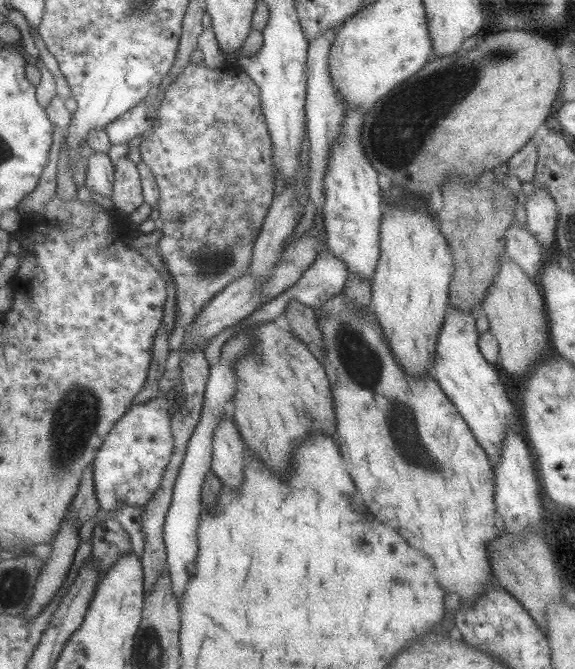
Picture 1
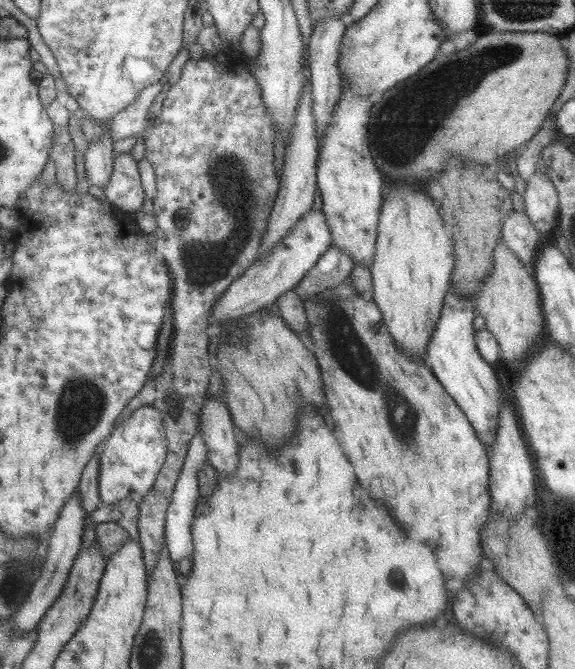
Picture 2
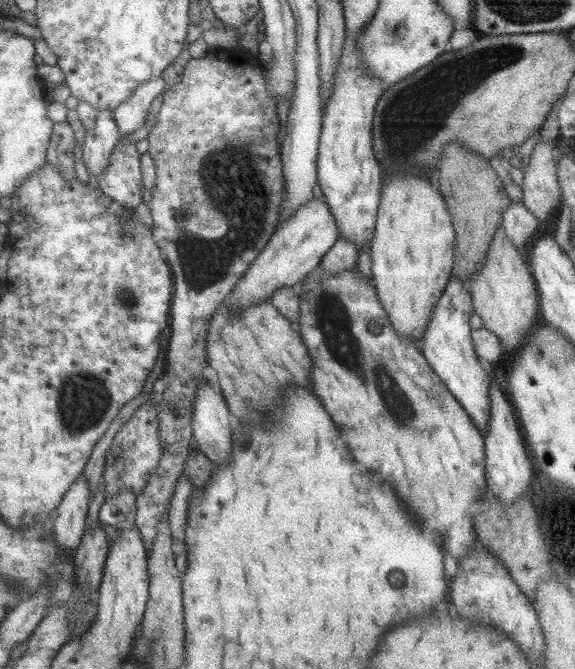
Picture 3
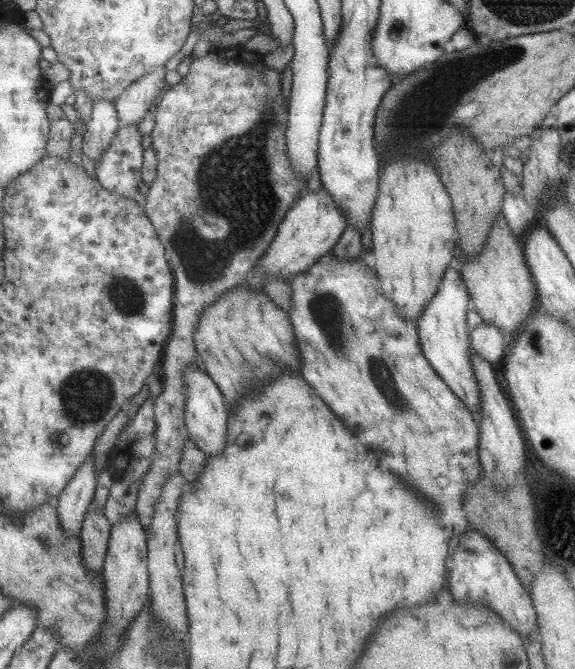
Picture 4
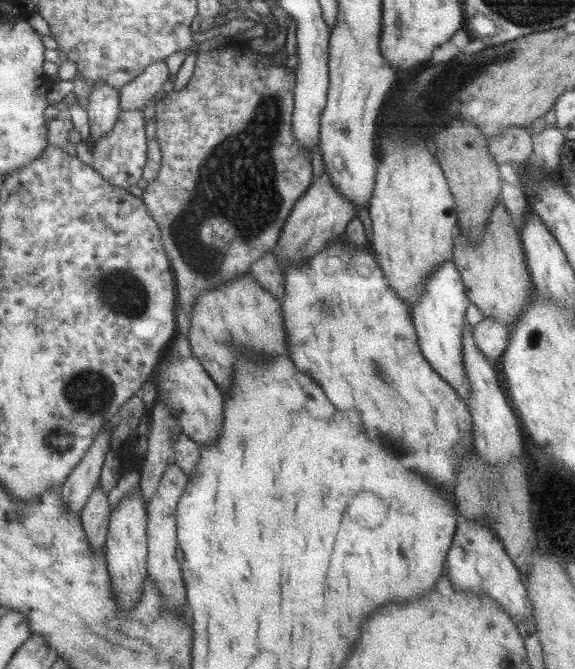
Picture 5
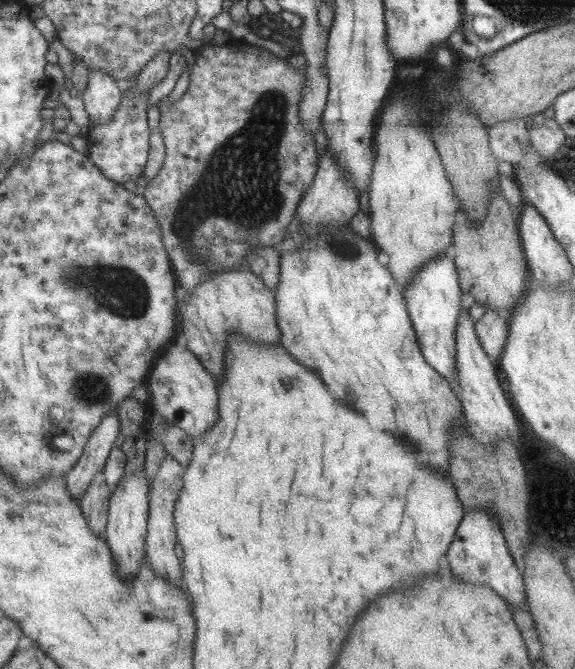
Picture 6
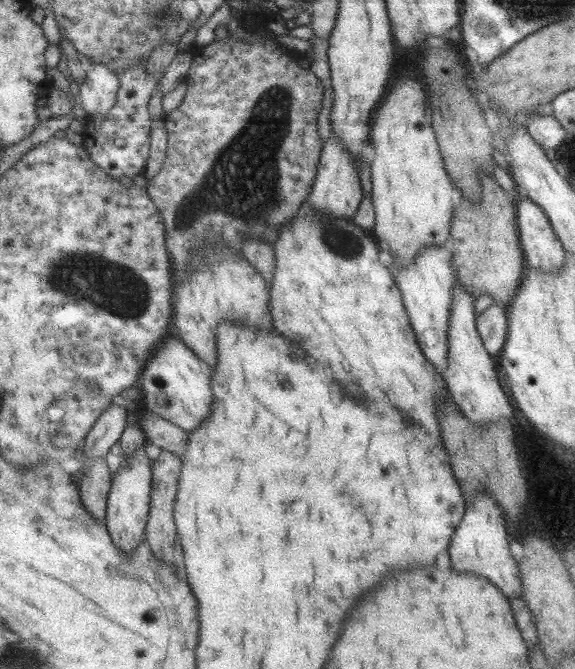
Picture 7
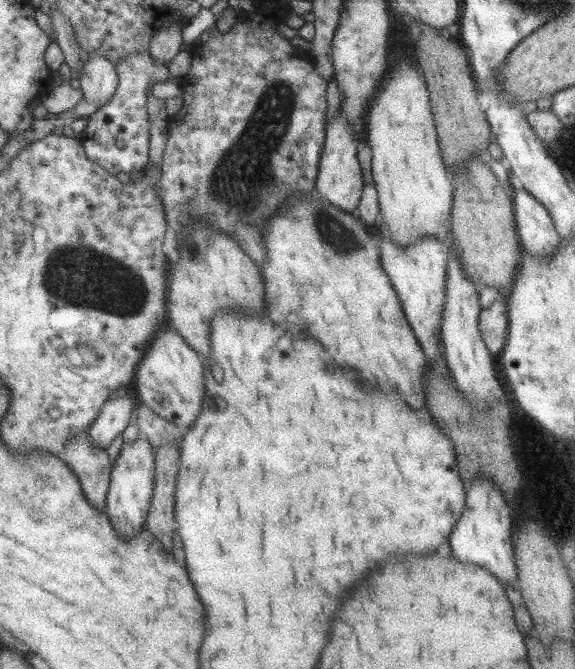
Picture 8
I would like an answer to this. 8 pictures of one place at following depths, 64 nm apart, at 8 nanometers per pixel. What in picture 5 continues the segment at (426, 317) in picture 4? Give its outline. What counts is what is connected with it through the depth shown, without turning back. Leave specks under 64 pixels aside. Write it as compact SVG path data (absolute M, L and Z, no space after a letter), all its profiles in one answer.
M452 259L446 260L440 264L438 268L428 276L428 281L424 286L422 295L409 306L411 310L410 317L412 318L414 329L418 338L418 345L423 359L431 366L431 369L447 383L451 389L455 390L457 397L467 404L470 399L467 397L469 393L469 384L467 384L467 377L465 377L465 370L463 370L463 351L462 351L462 332L465 324L465 311L469 300L465 294L463 283L460 279L460 274L454 265Z

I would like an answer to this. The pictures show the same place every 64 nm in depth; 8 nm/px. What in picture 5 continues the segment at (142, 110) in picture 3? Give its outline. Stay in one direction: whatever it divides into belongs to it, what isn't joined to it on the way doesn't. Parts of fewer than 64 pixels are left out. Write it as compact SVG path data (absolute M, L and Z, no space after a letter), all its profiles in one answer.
M153 62L133 80L118 90L118 107L121 110L143 110L167 80L169 69L164 63Z

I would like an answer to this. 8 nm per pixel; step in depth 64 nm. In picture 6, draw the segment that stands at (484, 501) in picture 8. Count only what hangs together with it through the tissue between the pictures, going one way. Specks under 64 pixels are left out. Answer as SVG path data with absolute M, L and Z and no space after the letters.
M470 510L464 513L454 532L453 540L448 546L445 558L448 560L454 580L490 588L507 603L511 611L513 608L528 606L522 574L519 574L512 556L508 553L496 518L491 516L488 510Z

